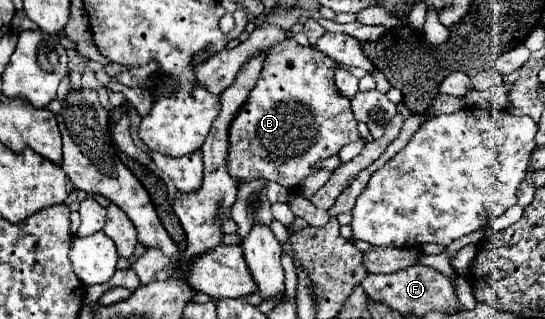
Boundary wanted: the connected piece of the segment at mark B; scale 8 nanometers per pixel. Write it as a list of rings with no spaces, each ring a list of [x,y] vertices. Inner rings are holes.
[[[285,38],[283,42],[269,48],[257,86],[251,90],[247,104],[235,116],[229,130],[229,174],[239,182],[265,178],[279,182],[285,188],[297,188],[305,176],[317,172],[315,164],[321,158],[335,156],[345,144],[363,140],[357,130],[357,120],[349,108],[349,98],[343,96],[335,86],[337,68],[339,64],[335,60],[321,54],[313,46],[299,46],[293,38]]]

